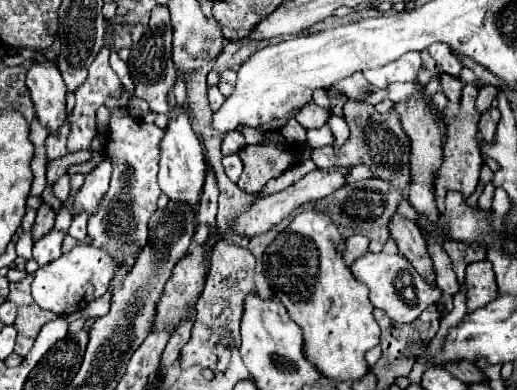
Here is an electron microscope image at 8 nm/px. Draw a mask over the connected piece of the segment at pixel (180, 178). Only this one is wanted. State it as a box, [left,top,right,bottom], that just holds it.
[159,105,207,209]

